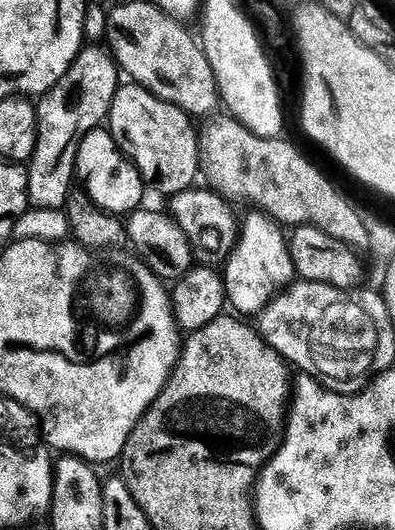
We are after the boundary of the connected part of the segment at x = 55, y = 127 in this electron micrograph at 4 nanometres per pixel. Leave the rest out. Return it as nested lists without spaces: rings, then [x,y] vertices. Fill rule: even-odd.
[[[83,48],[68,73],[39,102],[37,147],[28,167],[29,201],[35,210],[61,210],[66,205],[77,170],[78,152],[72,148],[82,136],[99,128],[110,114],[120,86],[120,69],[113,58],[102,51]]]

